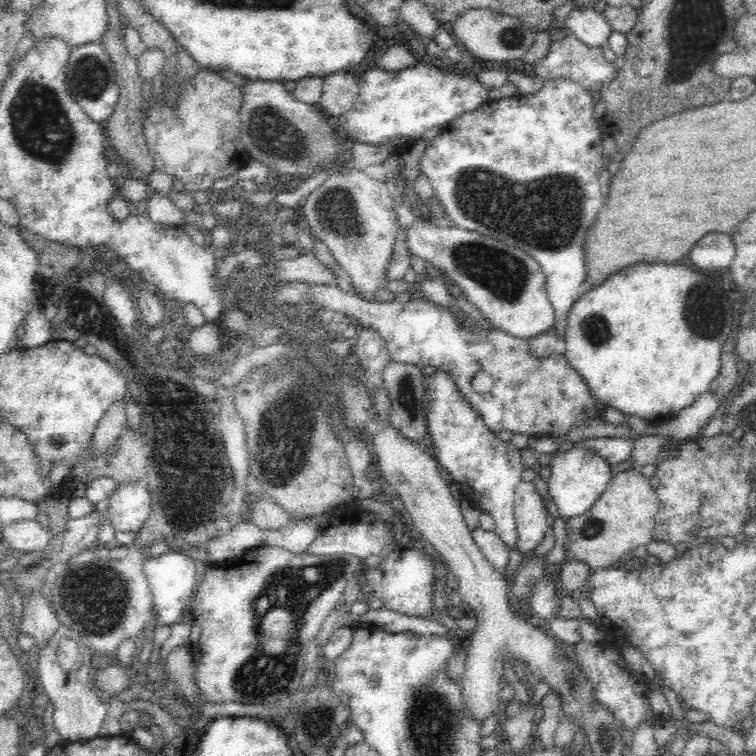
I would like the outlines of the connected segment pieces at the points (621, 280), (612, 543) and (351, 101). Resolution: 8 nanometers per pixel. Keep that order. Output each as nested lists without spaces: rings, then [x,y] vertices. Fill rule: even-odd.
[[[687,260],[638,261],[625,265],[601,284],[585,289],[573,304],[567,318],[564,356],[602,407],[609,406],[646,421],[679,412],[708,391],[720,372],[722,347],[732,336],[734,322],[728,296],[714,276],[698,272]]]
[[[638,467],[614,474],[605,491],[587,512],[566,518],[567,540],[564,546],[569,558],[589,564],[594,571],[606,566],[615,566],[618,561],[626,559],[632,550],[647,545],[652,540],[656,504],[656,491]],[[592,518],[602,520],[604,528],[594,536],[588,536],[584,528],[592,526]]]
[[[338,72],[323,78],[318,106],[325,114],[338,116],[352,110],[359,95],[357,73]]]

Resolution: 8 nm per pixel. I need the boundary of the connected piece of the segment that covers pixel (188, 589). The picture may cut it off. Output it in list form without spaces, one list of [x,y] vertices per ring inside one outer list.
[[[174,548],[172,552],[164,552],[156,558],[146,558],[142,562],[143,574],[147,578],[150,590],[152,591],[153,604],[156,608],[157,626],[167,627],[176,624],[176,620],[182,614],[186,606],[186,600],[192,596],[196,576],[194,560],[182,550]]]

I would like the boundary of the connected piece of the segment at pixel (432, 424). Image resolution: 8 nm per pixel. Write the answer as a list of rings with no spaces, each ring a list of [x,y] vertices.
[[[438,369],[432,376],[426,376],[428,389],[426,410],[428,411],[427,427],[429,428],[429,451],[444,470],[448,470],[457,482],[461,498],[473,504],[478,510],[489,513],[495,521],[496,534],[507,542],[512,551],[516,550],[516,523],[514,518],[514,498],[518,483],[522,481],[522,457],[510,441],[503,442],[496,438],[497,433],[488,428],[484,418],[474,407],[468,397],[459,390],[455,377],[450,372]]]

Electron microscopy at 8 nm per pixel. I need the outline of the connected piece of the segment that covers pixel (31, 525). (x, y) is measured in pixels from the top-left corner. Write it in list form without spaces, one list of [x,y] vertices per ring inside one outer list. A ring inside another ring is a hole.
[[[35,519],[4,524],[2,534],[4,546],[25,553],[44,550],[50,540],[50,534]]]

